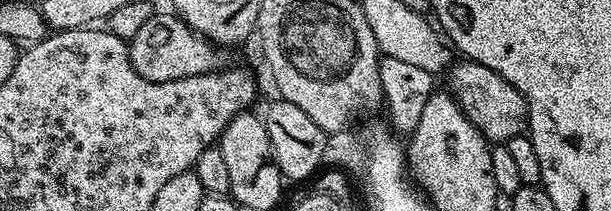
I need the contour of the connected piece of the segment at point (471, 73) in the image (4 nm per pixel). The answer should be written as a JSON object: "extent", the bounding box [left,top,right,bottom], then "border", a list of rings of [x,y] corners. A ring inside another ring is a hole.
{"extent":[447,58,528,142],"border":[[[460,58],[447,69],[447,91],[456,99],[456,104],[466,114],[466,118],[490,142],[507,142],[515,136],[525,135],[528,127],[528,103],[523,94],[502,74],[490,70],[467,58]]]}

